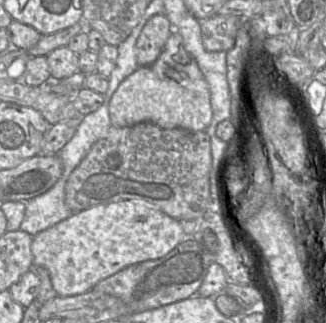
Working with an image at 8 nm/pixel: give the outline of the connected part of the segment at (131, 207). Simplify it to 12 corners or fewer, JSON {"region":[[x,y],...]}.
{"region":[[145,201],[99,204],[33,236],[58,296],[187,239]]}

